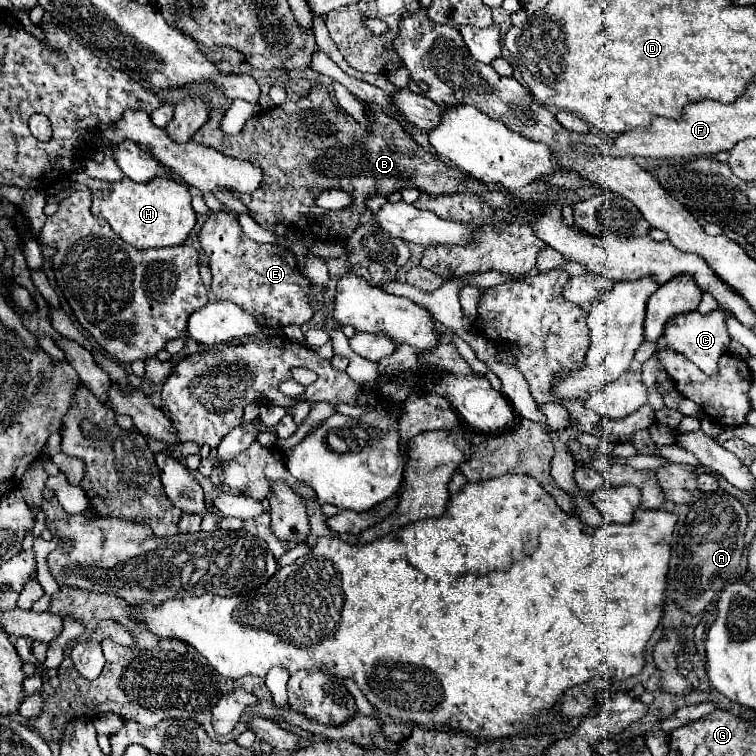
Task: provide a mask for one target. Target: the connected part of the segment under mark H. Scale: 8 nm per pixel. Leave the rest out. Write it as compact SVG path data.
M75 170L69 178L75 178L89 186L89 190L93 192L93 216L107 220L113 232L137 250L183 244L195 226L195 212L191 208L189 188L173 178L153 178L145 184L137 184L129 178L109 182L93 180L83 170Z

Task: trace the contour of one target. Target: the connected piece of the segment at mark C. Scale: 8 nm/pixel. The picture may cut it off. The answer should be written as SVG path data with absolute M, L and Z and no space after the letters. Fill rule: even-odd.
M713 310L709 314L699 314L699 312L689 312L689 314L681 314L675 316L667 326L665 326L665 334L663 334L667 346L675 352L685 354L693 364L697 364L705 374L713 376L717 374L717 366L719 366L719 358L723 354L727 354L729 350L729 334L725 328L725 312L723 310Z

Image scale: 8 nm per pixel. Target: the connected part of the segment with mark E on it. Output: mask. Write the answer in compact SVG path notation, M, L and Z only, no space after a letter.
M229 212L207 214L207 220L199 232L199 244L209 258L209 268L213 274L211 292L217 300L237 304L263 328L281 328L289 324L303 326L311 320L311 282L299 272L295 256L285 246L253 242L245 236L237 216Z

